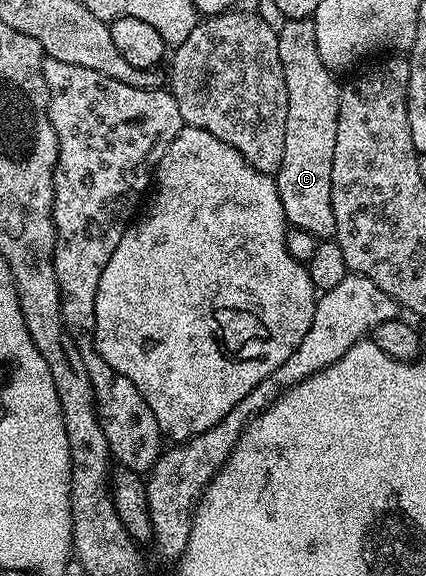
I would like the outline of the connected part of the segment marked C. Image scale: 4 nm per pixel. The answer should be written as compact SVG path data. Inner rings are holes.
M312 18L287 19L278 30L278 60L282 60L282 76L286 76L286 96L288 97L288 111L286 112L286 148L282 148L282 164L275 172L278 196L282 200L284 217L289 227L304 229L313 235L316 240L328 240L335 235L334 204L332 203L332 185L330 184L330 172L334 168L334 140L338 136L338 104L340 103L341 83L336 82L337 75L324 63L322 56L318 56L318 36L316 35L316 23Z

